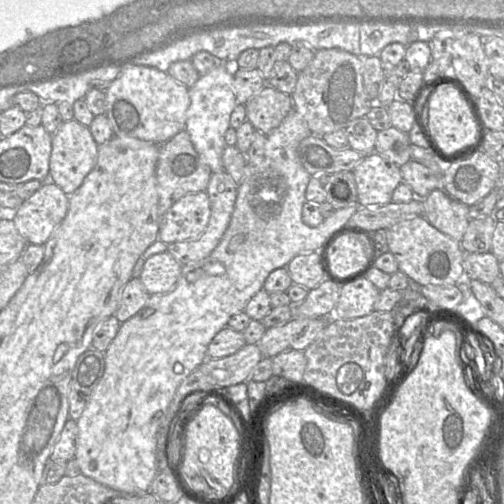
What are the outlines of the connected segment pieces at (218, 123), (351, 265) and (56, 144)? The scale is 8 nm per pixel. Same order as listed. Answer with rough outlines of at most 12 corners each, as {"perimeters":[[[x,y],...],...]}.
{"perimeters":[[[233,63],[189,88],[185,130],[212,173],[238,104]],[[343,235],[328,250],[332,275],[357,273],[366,259],[354,235]],[[75,119],[52,134],[49,180],[72,195],[99,145]]]}

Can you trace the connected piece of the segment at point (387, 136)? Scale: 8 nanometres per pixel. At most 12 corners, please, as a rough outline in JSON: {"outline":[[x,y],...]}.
{"outline":[[377,133],[375,152],[402,166],[411,160],[408,133]]}

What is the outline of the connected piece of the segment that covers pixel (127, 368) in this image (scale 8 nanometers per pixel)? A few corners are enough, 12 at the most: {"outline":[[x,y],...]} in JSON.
{"outline":[[294,109],[229,226],[120,324],[76,421],[82,475],[130,495],[211,340],[357,211],[303,222]]}

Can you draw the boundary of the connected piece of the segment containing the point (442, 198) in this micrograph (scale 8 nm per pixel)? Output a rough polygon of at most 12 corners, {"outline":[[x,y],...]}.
{"outline":[[434,189],[423,201],[427,221],[460,243],[469,206]]}

